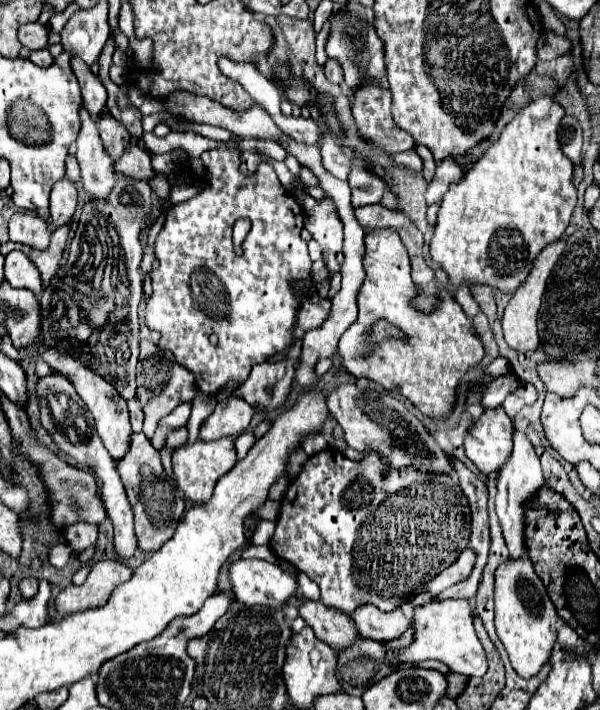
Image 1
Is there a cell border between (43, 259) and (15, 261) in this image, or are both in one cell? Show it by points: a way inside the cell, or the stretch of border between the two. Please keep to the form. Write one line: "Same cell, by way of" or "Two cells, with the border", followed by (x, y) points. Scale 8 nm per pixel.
Two cells, with the border (5, 253), (9, 253), (11, 250), (20, 250), (23, 254), (26, 254), (28, 259), (39, 269), (42, 283), (45, 286)

